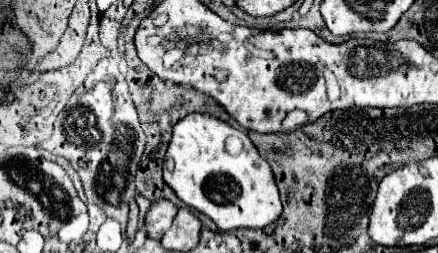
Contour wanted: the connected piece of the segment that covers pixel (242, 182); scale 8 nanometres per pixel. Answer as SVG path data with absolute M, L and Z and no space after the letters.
M191 113L173 127L173 137L163 163L163 179L181 201L205 213L221 231L231 229L265 229L275 223L283 211L279 189L269 163L259 155L249 135L229 123L201 113Z

